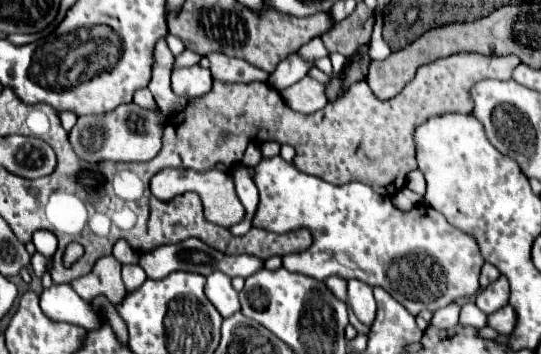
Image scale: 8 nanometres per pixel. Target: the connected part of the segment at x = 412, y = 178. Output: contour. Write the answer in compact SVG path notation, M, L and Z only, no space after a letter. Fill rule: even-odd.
M414 169L414 171L408 173L408 177L406 177L406 187L412 189L414 193L418 193L418 195L424 195L424 191L426 191L426 181L424 181L424 175L422 175L420 169Z

